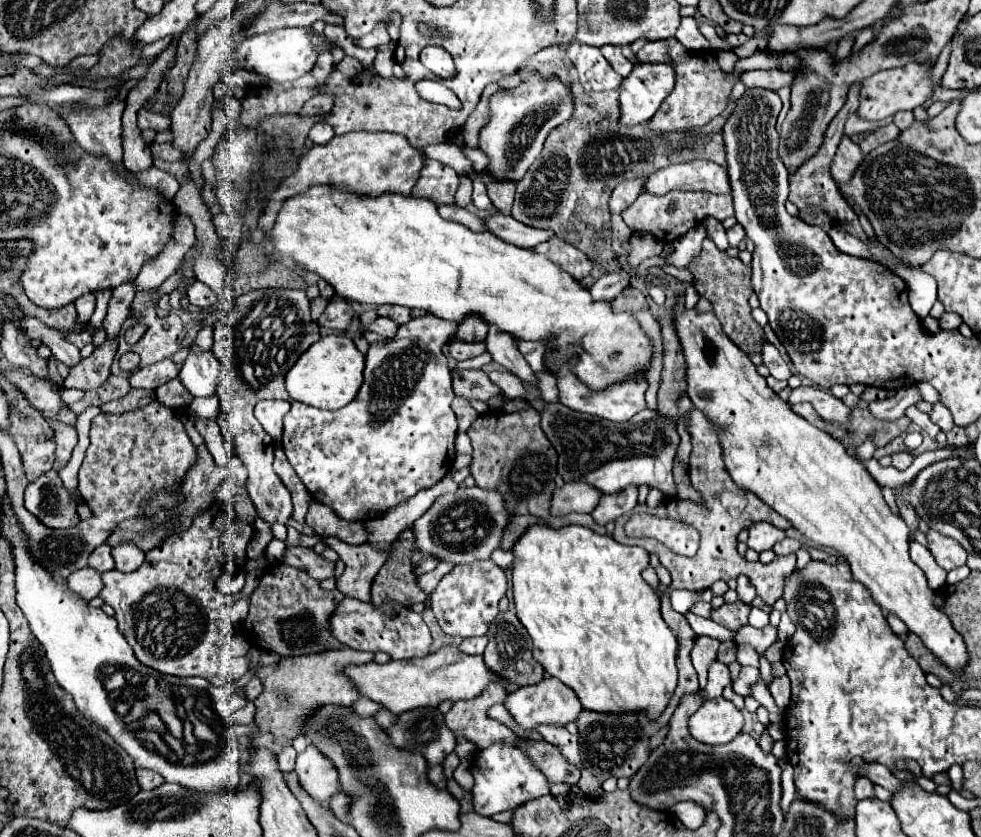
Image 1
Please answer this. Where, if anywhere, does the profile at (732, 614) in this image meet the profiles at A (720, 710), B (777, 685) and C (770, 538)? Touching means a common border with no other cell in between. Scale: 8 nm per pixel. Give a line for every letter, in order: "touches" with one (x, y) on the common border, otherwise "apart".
A: apart
B: apart
C: apart

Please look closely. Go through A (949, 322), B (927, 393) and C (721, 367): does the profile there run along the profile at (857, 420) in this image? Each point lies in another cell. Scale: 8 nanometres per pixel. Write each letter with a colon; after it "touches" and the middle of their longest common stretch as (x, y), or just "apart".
A: apart
B: apart
C: touches (839, 442)

